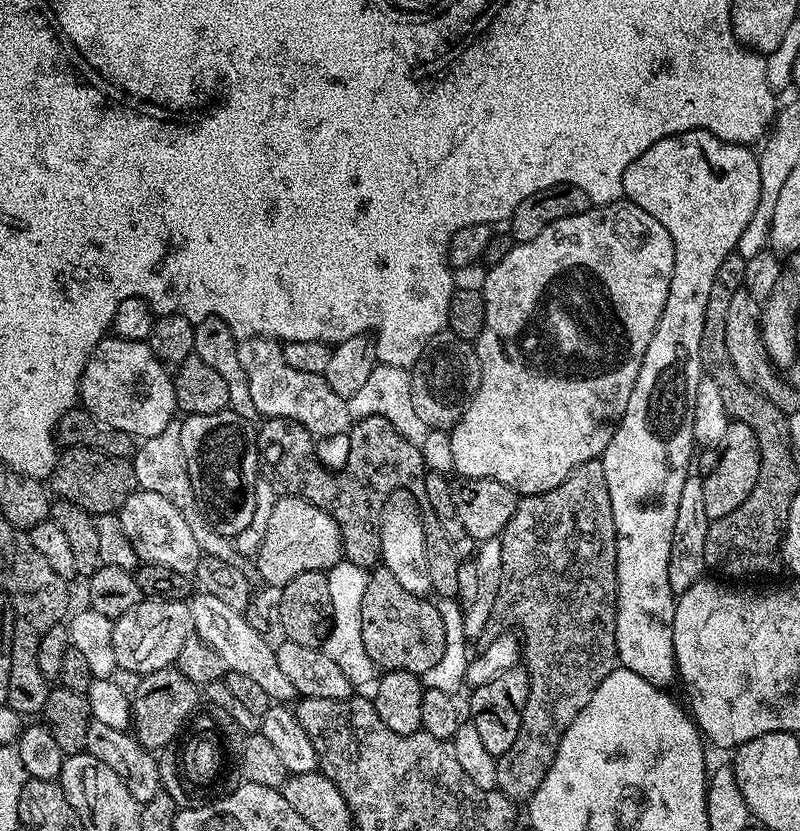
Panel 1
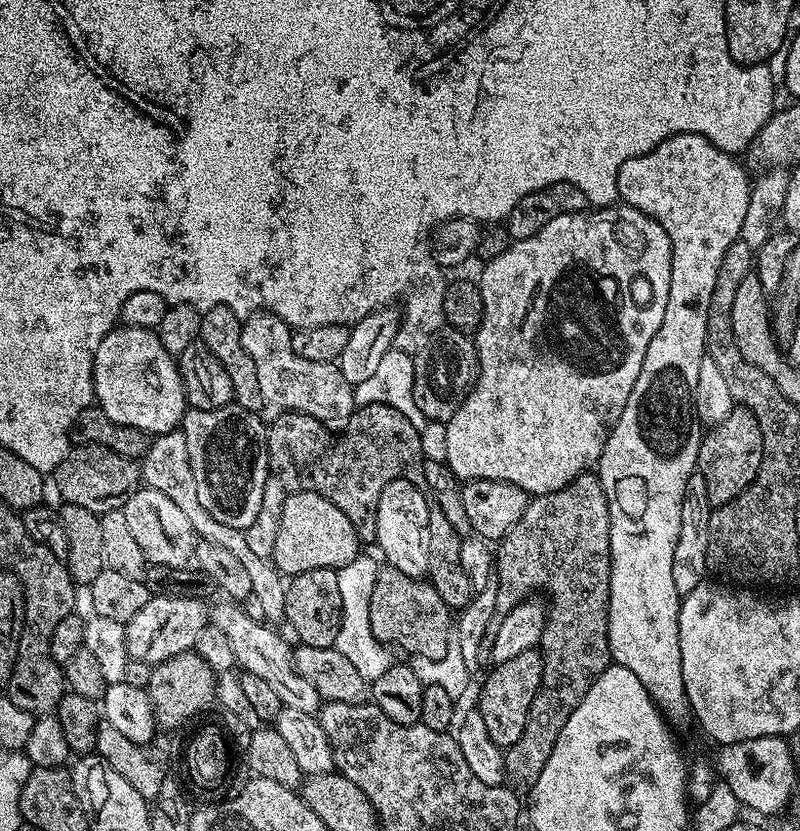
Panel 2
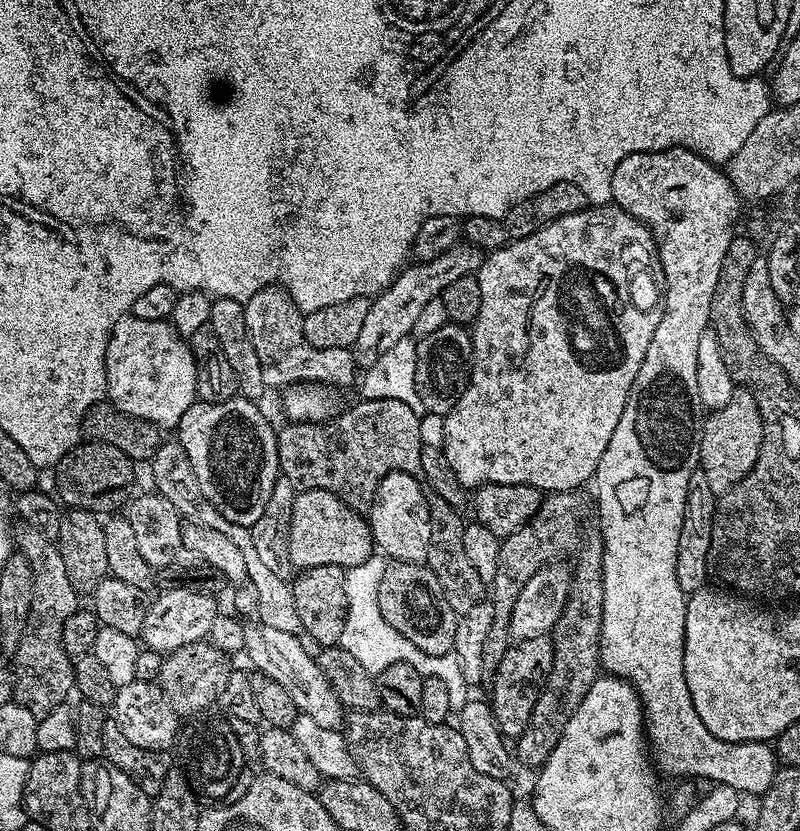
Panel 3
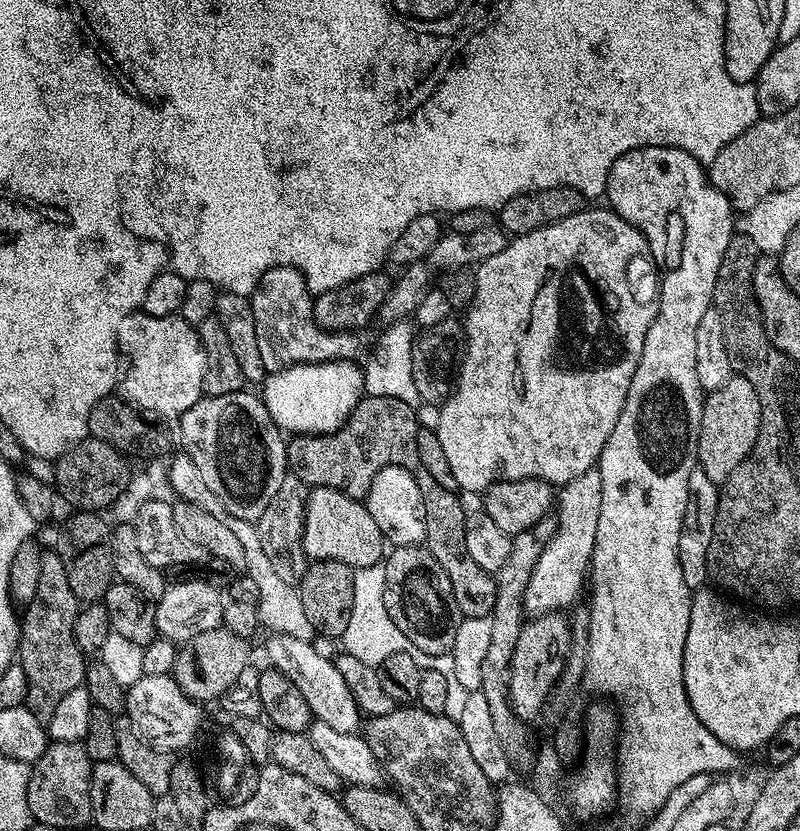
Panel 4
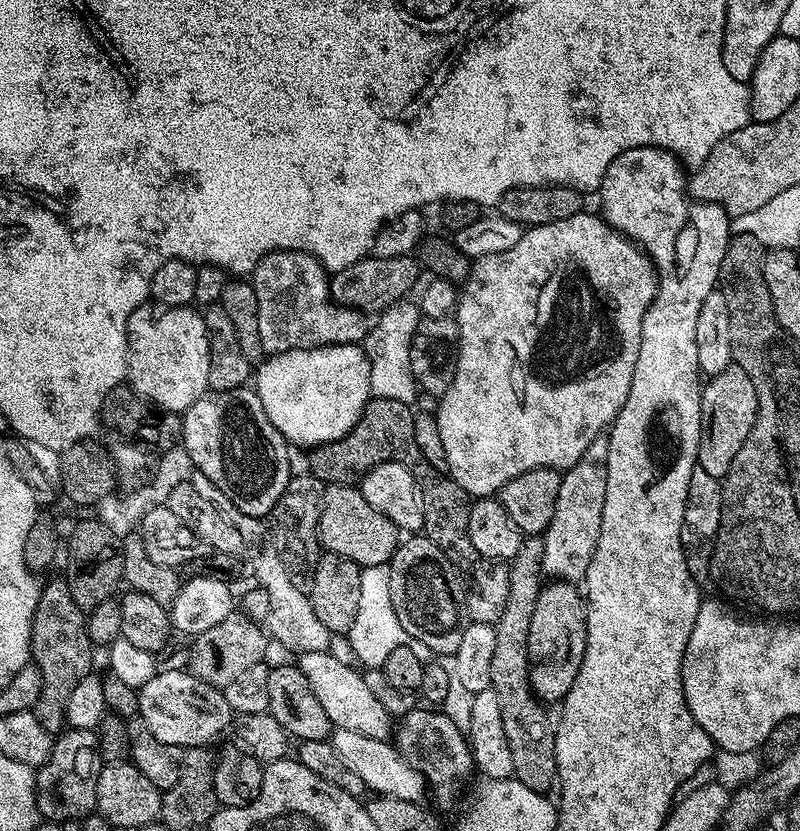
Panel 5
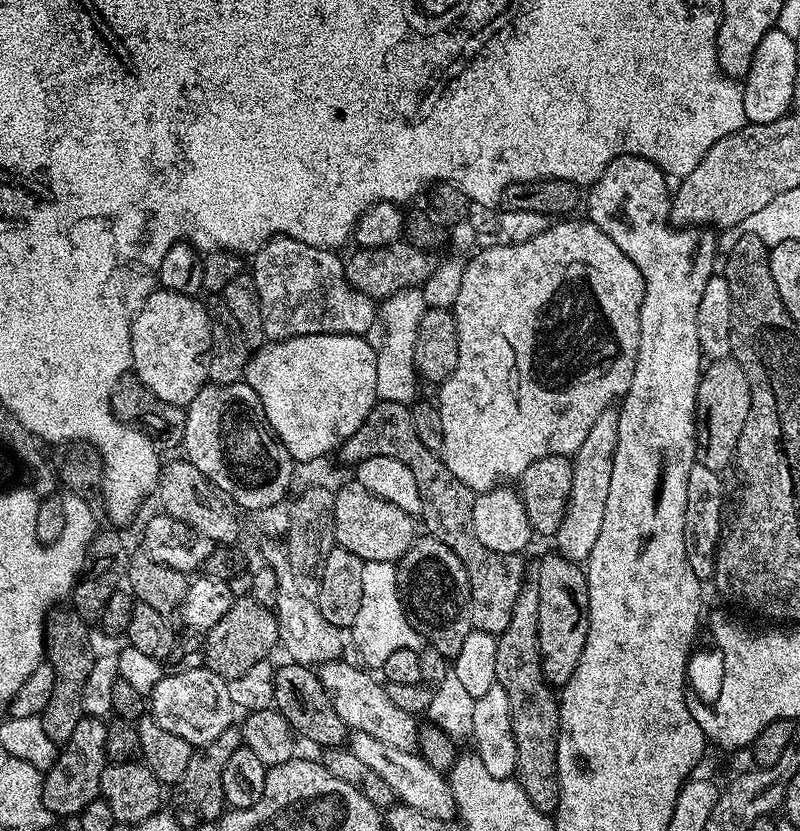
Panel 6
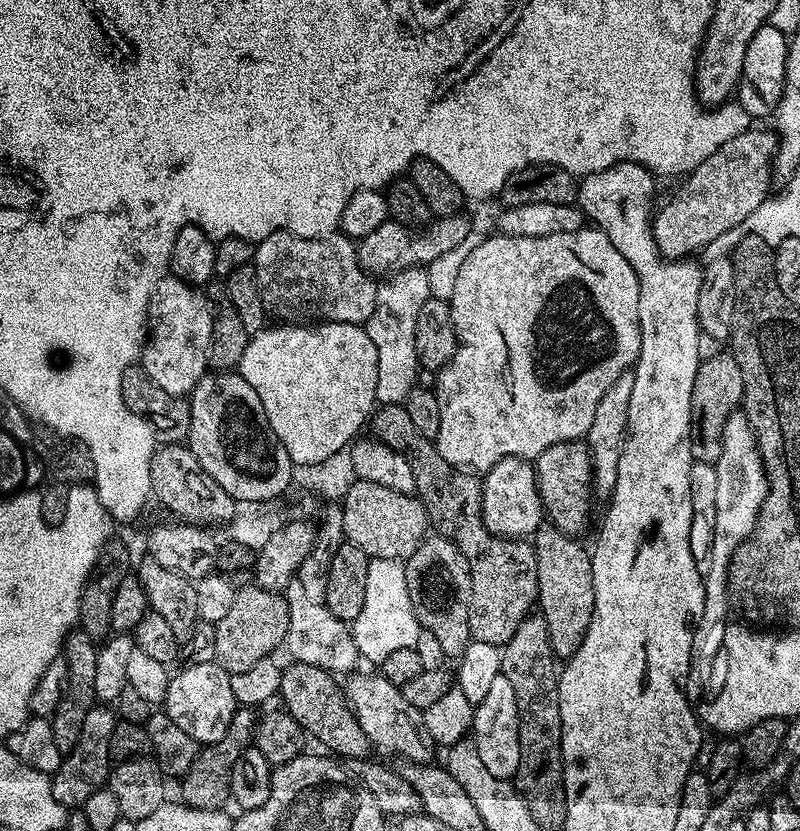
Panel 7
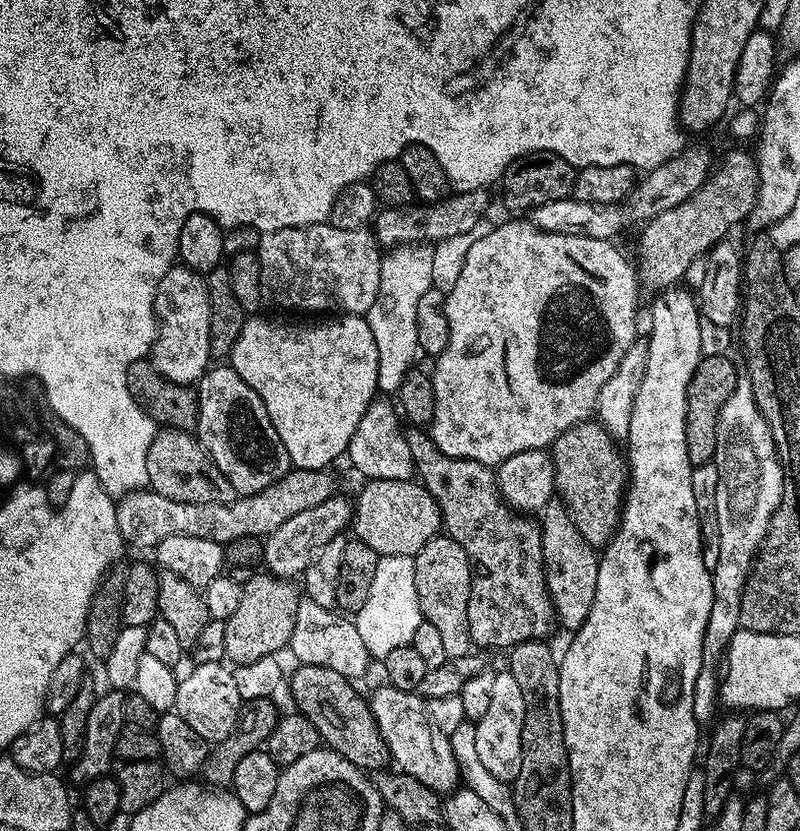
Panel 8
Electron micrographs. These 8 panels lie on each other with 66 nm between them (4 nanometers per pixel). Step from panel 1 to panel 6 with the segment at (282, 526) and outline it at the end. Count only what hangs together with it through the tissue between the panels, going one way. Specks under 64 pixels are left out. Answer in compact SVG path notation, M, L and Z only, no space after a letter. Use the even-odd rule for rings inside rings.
M355 482L341 483L335 489L335 494L332 507L332 529L336 535L336 544L350 550L350 554L358 554L358 558L374 562L387 560L399 562L413 540L417 539L416 526L418 530L418 524L413 513L398 510L394 502L386 502L370 494L370 490L366 490Z

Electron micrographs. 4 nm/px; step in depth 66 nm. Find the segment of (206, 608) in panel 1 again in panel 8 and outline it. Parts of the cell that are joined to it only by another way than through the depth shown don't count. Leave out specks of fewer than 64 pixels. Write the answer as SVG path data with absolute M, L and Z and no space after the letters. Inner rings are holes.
M391 686L383 687L370 696L370 705L374 722L388 747L391 763L399 771L413 775L437 794L451 793L459 785L460 768L449 744L449 735L438 728L423 696Z

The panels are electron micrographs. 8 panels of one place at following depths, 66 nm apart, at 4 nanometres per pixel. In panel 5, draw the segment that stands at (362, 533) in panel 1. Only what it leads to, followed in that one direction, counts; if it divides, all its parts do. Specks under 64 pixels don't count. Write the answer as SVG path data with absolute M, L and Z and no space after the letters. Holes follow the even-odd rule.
M378 396L369 399L362 418L349 434L344 435L341 440L320 444L307 453L307 471L324 484L354 484L382 462L394 461L409 466L418 464L421 459L414 437L414 416L415 411L411 405L394 402L394 398Z

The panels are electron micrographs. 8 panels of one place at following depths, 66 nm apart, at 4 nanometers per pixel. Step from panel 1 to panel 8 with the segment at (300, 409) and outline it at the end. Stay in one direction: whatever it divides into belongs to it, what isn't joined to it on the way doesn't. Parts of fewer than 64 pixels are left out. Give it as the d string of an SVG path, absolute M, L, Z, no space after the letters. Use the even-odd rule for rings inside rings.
M327 222L311 224L308 228L283 228L261 235L260 247L255 251L258 258L258 266L262 270L260 279L260 291L265 297L268 296L280 308L301 308L304 312L316 312L312 314L347 314L349 316L364 316L374 306L374 298L378 294L378 282L380 281L380 262L382 248L377 243L375 235L367 227L355 228L354 230L342 230Z

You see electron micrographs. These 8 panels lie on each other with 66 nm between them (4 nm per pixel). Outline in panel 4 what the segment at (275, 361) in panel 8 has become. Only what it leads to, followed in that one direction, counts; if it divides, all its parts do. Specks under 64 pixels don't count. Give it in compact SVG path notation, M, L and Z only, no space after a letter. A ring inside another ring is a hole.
M352 360L295 364L271 373L262 385L262 399L270 418L288 434L336 432L350 418L364 395L363 367Z

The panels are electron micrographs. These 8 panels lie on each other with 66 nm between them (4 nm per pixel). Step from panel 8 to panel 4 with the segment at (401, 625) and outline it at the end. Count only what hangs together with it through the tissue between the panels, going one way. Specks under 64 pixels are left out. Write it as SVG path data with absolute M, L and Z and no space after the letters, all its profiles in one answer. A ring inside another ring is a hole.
M383 563L355 569L352 573L352 581L354 582L354 606L350 610L350 622L346 622L346 630L342 637L343 651L354 654L354 658L373 666L378 666L383 660L390 658L390 654L399 652L410 654L410 658L414 658L414 662L418 662L420 669L438 670L438 674L442 674L442 678L446 678L446 690L452 688L452 700L456 700L456 704L460 704L460 696L465 696L468 692L466 689L460 692L462 685L458 683L458 677L454 674L452 655L431 656L426 654L426 650L418 650L418 646L414 646L414 642L410 642L410 638L406 638L406 634L402 634L402 630L398 630L398 626L394 626L394 618L390 618L384 601L386 570Z

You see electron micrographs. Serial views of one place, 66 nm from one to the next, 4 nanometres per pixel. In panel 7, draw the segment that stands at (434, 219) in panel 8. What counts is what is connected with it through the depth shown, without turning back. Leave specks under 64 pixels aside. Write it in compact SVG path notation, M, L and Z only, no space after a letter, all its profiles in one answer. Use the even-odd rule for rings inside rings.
M464 214L439 217L423 230L415 230L411 225L389 218L357 243L359 264L372 276L389 276L404 269L427 266L439 255L446 254L446 250L458 246L458 242L462 242L462 238L473 230L474 224Z

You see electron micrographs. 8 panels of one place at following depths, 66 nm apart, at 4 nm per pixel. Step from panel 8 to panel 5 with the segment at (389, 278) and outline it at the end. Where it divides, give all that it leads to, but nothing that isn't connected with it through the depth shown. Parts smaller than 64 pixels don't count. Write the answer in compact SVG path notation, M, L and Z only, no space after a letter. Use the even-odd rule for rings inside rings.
M397 302L379 313L368 329L368 337L363 340L362 347L367 352L370 362L372 396L394 398L394 402L412 406L416 404L418 389L414 374L410 370L410 346L422 317L419 307L415 303L408 303Z

